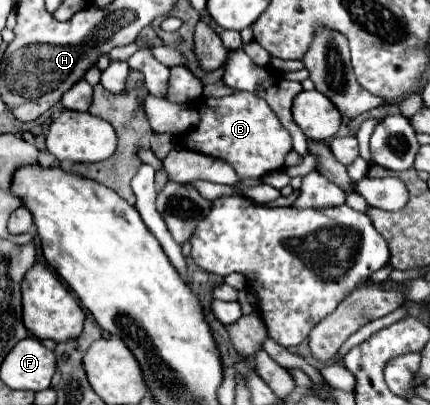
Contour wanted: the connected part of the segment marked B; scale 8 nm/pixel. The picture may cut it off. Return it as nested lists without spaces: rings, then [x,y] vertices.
[[[235,91],[223,98],[199,98],[201,120],[193,128],[185,142],[193,150],[203,152],[213,158],[223,158],[233,166],[239,178],[261,178],[267,172],[281,170],[285,156],[293,150],[291,134],[281,126],[279,118],[273,114],[267,102],[246,91]]]

